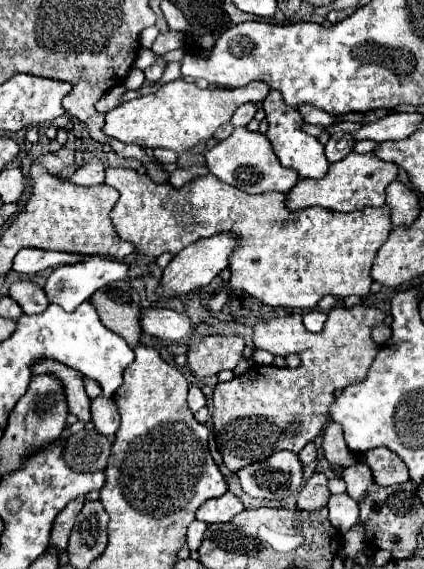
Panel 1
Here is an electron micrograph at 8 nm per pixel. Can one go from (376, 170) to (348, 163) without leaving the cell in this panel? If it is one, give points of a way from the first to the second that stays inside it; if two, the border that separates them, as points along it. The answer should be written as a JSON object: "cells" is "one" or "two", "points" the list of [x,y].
{"cells":"one","points":[[362,167]]}

